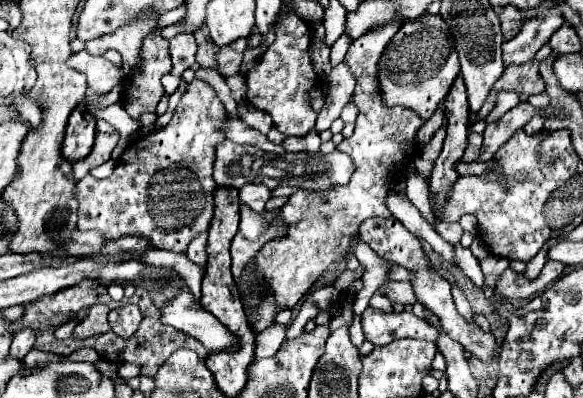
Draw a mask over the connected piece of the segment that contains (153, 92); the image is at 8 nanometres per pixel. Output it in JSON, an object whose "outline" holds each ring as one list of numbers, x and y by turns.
{"outline":[[154,29,142,45,142,65,124,83,122,105,132,119,140,119,142,113,156,111,156,105,164,95,160,79,170,73,170,69,168,41,160,37,158,29]]}

